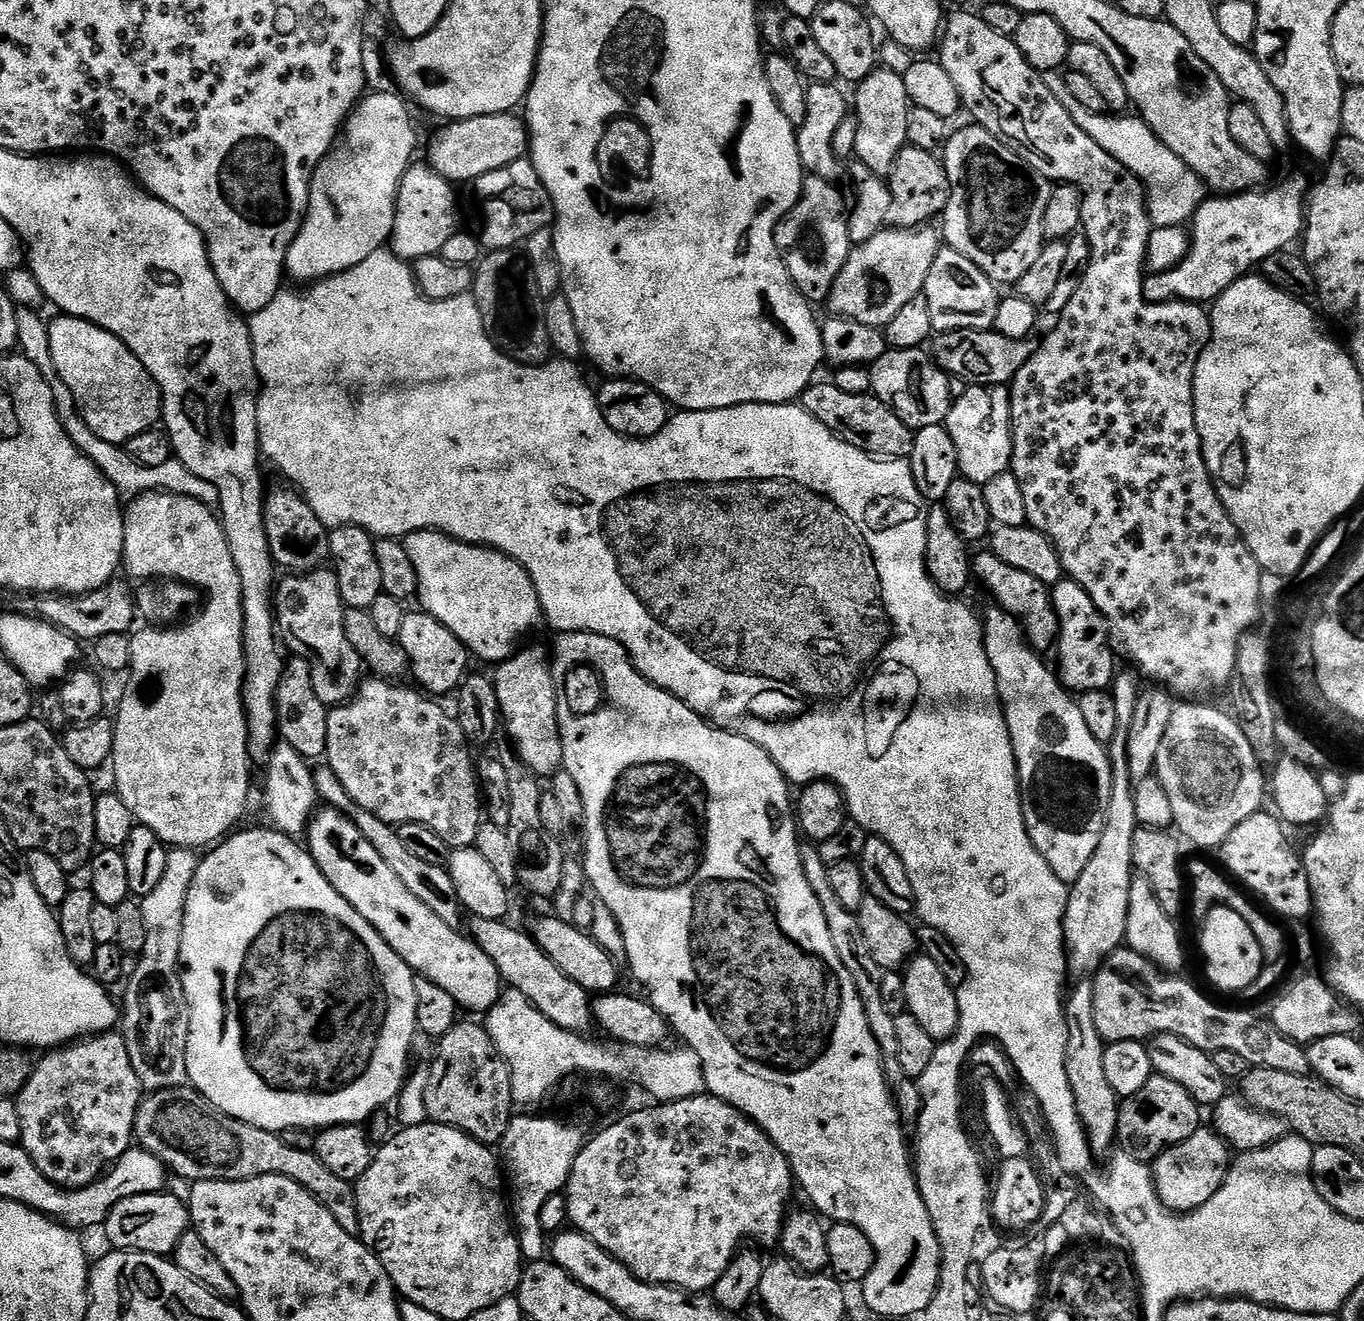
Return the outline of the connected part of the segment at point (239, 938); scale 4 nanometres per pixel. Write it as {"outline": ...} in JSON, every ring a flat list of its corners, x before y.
{"outline":[[271,826,237,831,215,845,201,859,190,886,184,907,184,929,180,937,180,981,188,999,190,1034,188,1035,188,1078,195,1087,209,1097,218,1110,258,1126,267,1132,287,1133,287,1128,319,1130,335,1124,363,1125,379,1108,393,1103,409,1075,408,1055,412,1039,418,1036,414,986,417,977,410,966,402,962,398,953,376,933,374,926,326,882,322,870,314,862,312,853,303,843]]}

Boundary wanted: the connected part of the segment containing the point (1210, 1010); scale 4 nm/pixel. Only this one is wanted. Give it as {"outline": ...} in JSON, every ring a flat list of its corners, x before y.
{"outline":[[1121,946,1112,956,1104,961,1091,981,1094,990,1094,1022,1098,1025,1098,1034,1102,1034,1105,1045,1114,1042,1138,1040,1147,1042,1153,1036,1177,1036,1190,1046,1198,1046,1206,1053,1218,1050,1234,1050,1253,1068,1282,1070,1286,1074,1309,1075,1312,1067,1308,1061,1308,1049,1305,1045,1288,1040,1267,1019,1259,1020,1252,1012,1243,1012,1240,1008,1219,1008,1212,1000,1207,1000,1192,984,1187,984,1176,974,1165,974,1156,965,1151,964,1133,952,1127,946]]}

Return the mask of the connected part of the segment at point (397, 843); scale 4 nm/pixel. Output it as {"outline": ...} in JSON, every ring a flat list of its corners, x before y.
{"outline":[[321,766,319,769,317,767,314,775,316,778,317,797,327,807,335,808,338,812,350,814,350,819,354,822,354,826,358,826,358,830,362,830,366,842,370,842,370,846,374,846,374,850,378,850,378,855,382,857,382,862,386,862,386,866,390,866,390,870,394,870,394,874,398,874,398,879,401,880,402,886,406,886,406,890,410,890,410,894,414,894,414,898,418,898,418,902,424,903,429,910,434,910,434,914,438,914,438,918,442,918,442,922,446,922,446,926,459,929,466,913,458,898,458,890,454,890,454,878,450,878,447,868,429,866,427,862,422,862,422,858,416,857,415,854,410,854,408,847,402,843,399,831,393,825,382,822,382,818,370,814,370,810,358,808,350,798,346,786,342,786,342,782,334,775,331,768]]}

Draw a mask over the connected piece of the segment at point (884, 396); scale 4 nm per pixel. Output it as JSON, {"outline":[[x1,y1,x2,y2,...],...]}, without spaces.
{"outline":[[889,348,870,366,872,373,871,395,877,396,906,426,913,430,938,426,947,421,954,399,953,381,942,371,924,348]]}

